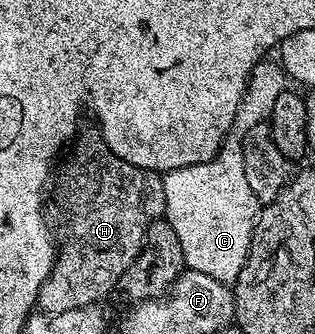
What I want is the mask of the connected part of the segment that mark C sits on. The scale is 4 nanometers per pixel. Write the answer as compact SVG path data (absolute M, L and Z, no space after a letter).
M262 60L255 64L239 100L229 135L216 156L210 162L168 171L161 179L165 197L163 218L171 224L171 228L175 228L175 236L179 236L186 267L226 284L237 281L247 260L253 224L259 213L259 203L243 172L241 141L247 132L251 132L251 128L255 128L255 124L268 122L276 98L287 89L285 67L280 61L269 61Z

